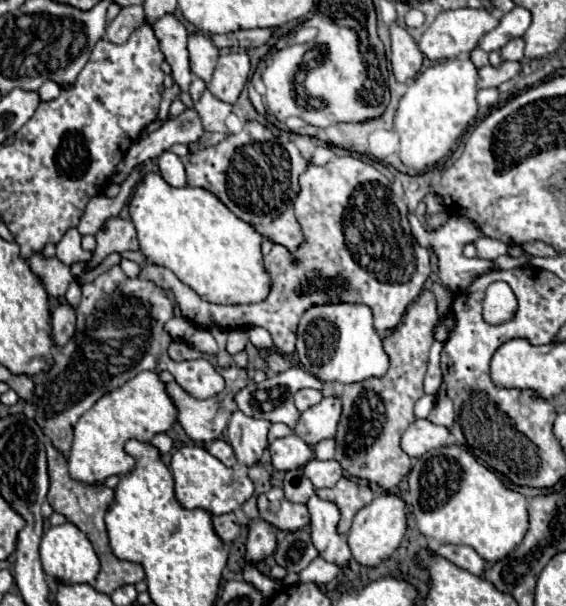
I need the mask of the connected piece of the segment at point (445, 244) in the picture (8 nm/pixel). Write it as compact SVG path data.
M458 217L456 223L454 223L454 219L452 219L448 225L444 225L444 227L438 229L438 231L428 231L428 249L432 249L434 255L436 255L436 259L438 259L438 275L440 275L440 281L442 281L450 291L454 291L454 293L460 291L460 289L468 289L476 277L484 275L484 273L494 267L492 261L479 259L477 257L466 259L466 257L462 255L462 247L464 247L466 243L474 243L480 235L482 235L482 233L478 231L478 227L476 227L470 219L466 219L466 223L464 223L462 217Z

